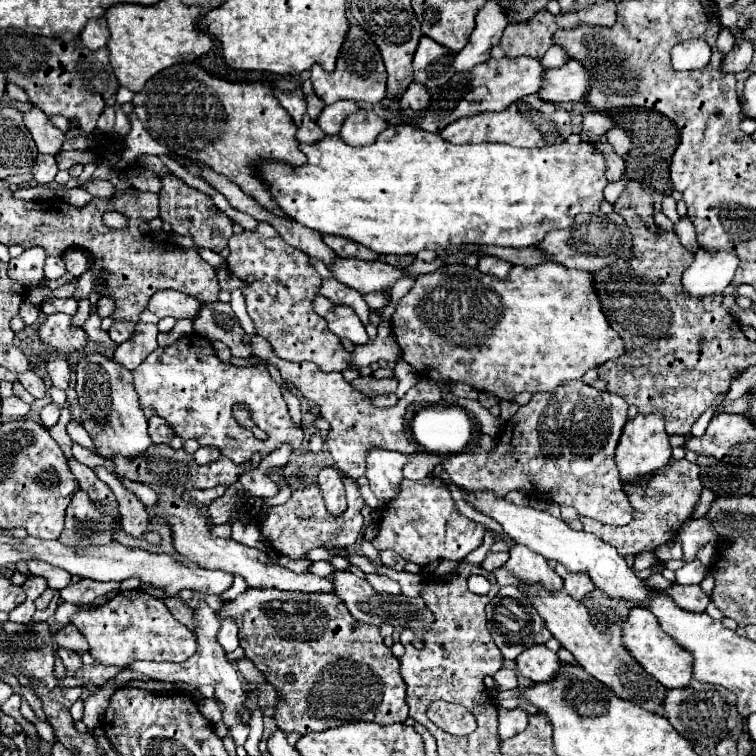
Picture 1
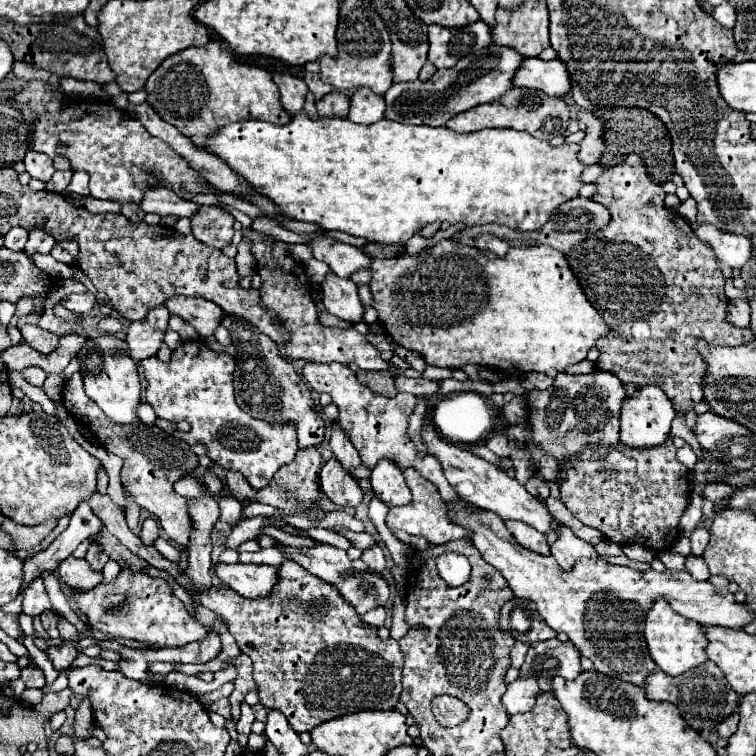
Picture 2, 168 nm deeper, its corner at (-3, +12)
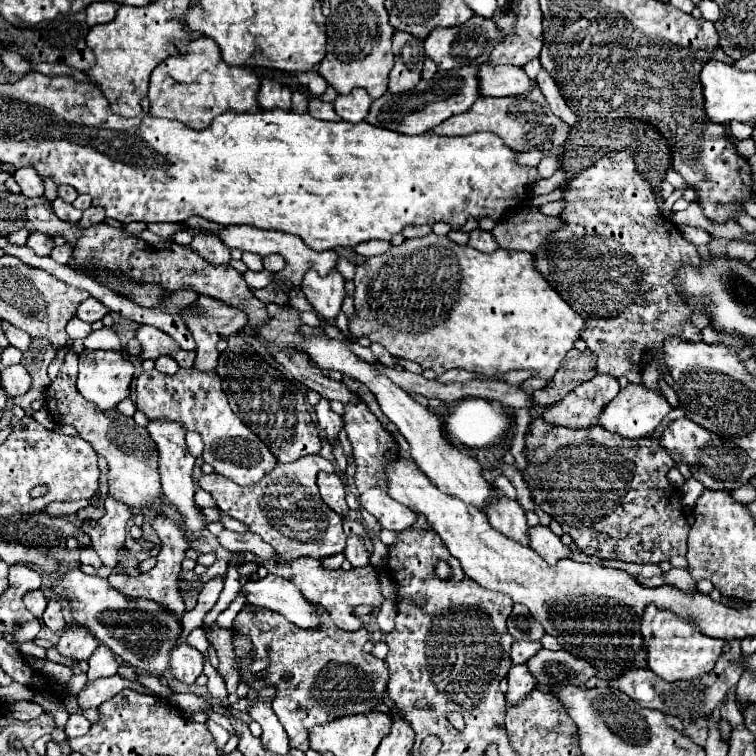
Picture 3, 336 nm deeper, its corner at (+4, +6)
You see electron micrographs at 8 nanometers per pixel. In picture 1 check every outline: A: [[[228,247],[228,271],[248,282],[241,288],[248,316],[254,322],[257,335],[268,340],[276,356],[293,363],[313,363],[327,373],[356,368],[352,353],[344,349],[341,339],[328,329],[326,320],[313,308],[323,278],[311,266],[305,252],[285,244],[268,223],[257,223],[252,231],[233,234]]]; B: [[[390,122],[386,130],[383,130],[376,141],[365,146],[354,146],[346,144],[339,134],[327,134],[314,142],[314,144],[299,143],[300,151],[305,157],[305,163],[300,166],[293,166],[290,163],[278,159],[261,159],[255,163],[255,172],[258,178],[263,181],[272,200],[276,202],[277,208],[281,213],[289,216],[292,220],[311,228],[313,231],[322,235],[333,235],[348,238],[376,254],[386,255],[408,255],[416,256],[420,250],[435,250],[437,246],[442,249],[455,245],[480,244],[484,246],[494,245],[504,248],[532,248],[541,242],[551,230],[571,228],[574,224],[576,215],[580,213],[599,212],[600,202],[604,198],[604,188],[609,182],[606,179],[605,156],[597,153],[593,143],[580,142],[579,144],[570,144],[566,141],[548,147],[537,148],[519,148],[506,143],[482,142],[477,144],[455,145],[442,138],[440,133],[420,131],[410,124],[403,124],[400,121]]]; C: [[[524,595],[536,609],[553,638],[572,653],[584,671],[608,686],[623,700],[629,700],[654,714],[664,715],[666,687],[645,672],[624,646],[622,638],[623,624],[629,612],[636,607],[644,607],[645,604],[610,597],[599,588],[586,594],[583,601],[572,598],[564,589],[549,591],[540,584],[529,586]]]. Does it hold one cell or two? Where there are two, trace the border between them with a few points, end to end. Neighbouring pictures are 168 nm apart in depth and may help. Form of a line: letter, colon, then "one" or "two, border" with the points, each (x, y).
A: one
B: one
C: one

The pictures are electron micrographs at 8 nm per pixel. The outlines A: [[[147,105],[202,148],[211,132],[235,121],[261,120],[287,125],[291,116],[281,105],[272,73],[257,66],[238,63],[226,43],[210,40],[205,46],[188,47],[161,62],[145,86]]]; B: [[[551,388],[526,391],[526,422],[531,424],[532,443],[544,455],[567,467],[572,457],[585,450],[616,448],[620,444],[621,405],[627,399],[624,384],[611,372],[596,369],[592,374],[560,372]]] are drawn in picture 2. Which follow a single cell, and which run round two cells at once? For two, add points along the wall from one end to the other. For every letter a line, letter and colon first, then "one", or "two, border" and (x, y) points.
A: one
B: one

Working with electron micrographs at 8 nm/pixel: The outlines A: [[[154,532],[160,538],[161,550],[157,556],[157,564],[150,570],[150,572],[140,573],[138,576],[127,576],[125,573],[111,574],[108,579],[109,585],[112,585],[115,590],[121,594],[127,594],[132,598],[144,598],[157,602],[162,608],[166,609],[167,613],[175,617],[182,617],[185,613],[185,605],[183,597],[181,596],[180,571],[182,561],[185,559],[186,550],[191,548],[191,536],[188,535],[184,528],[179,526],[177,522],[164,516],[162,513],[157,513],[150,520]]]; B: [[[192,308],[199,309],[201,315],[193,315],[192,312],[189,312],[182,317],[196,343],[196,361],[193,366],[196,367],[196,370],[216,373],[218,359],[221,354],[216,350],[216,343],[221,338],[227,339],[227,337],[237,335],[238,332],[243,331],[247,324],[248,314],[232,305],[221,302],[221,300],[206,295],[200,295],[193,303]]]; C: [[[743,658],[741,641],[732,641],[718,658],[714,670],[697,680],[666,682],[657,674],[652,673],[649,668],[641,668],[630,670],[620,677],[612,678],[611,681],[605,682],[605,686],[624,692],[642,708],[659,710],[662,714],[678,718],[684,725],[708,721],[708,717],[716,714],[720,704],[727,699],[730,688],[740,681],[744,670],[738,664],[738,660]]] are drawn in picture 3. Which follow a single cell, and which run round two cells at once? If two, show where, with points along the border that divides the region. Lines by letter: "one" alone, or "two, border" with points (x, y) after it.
A: one
B: one
C: one

